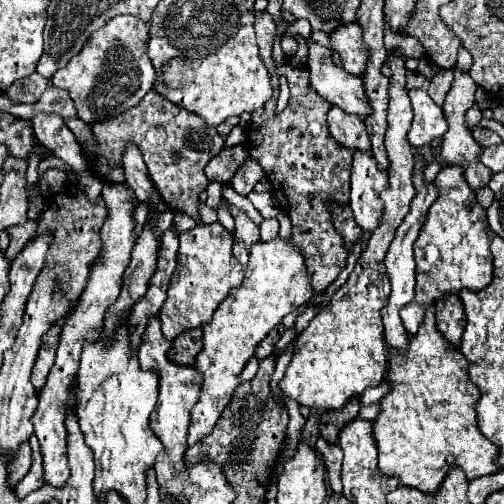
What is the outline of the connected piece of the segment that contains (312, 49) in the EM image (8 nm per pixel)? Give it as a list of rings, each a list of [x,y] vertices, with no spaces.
[[[315,41],[313,45],[309,45],[307,69],[309,69],[311,87],[325,101],[341,107],[345,113],[355,113],[361,117],[371,113],[371,107],[363,91],[363,79],[335,65],[331,51],[327,47]]]

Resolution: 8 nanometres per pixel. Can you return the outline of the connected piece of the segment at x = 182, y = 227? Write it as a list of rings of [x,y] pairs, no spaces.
[[[175,213],[175,231],[177,233],[183,233],[183,231],[189,231],[193,229],[197,223],[191,219],[191,217],[185,217],[185,213]]]

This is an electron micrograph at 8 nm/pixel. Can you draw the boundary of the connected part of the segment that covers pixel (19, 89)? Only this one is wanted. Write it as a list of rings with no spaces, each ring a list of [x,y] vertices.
[[[31,75],[21,81],[15,81],[9,89],[5,89],[5,97],[9,97],[15,103],[35,103],[39,101],[39,95],[49,87],[49,79],[43,79],[41,75]]]

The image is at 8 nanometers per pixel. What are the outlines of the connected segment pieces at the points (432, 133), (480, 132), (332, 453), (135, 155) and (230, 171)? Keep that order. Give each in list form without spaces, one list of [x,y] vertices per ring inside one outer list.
[[[411,89],[409,91],[411,105],[413,105],[413,123],[407,133],[407,139],[413,147],[423,147],[437,137],[443,137],[447,131],[447,123],[439,105],[431,101],[427,91]]]
[[[475,127],[473,129],[473,137],[481,147],[491,147],[491,145],[499,145],[501,143],[501,137],[497,133],[493,133],[489,129],[483,129],[483,127]]]
[[[323,437],[317,439],[315,449],[321,453],[323,461],[325,461],[325,471],[329,477],[329,485],[335,493],[341,493],[341,465],[343,465],[343,453],[337,445],[327,443]]]
[[[127,145],[121,159],[123,159],[125,181],[129,183],[129,187],[135,191],[139,201],[149,201],[153,183],[149,181],[147,167],[143,163],[143,157],[141,157],[141,151],[137,149],[137,145]]]
[[[235,145],[235,147],[223,147],[219,155],[213,157],[213,161],[209,161],[209,165],[205,167],[205,175],[207,179],[217,179],[221,183],[229,183],[231,177],[235,175],[235,171],[243,165],[243,161],[247,159],[247,149],[245,145]]]

